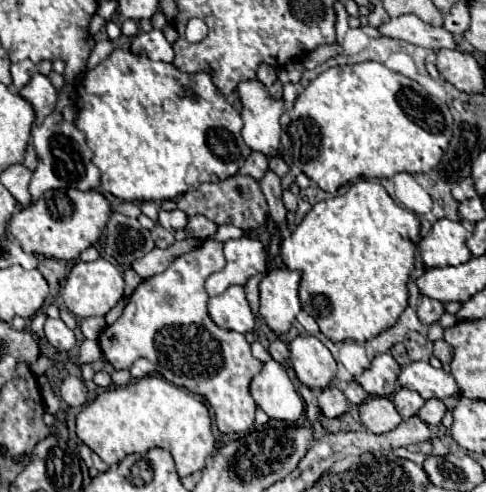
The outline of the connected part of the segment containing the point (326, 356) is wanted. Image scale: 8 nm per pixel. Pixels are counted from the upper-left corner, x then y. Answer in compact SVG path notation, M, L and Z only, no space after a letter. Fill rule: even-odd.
M297 335L291 343L291 367L295 369L297 379L315 389L325 389L335 377L337 363L331 351L313 335Z

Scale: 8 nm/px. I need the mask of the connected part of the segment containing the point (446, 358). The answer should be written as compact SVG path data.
M441 339L441 341L435 341L433 343L433 355L443 363L443 365L447 365L447 363L451 363L453 361L453 349Z

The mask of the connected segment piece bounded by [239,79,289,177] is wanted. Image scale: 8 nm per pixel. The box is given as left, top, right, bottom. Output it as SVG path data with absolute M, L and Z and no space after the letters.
M251 79L251 81L243 81L239 85L239 97L243 103L241 109L241 117L245 121L245 127L241 131L243 141L247 143L247 147L251 151L261 151L263 155L269 155L269 171L273 171L275 175L283 177L289 173L289 165L285 163L285 159L279 153L279 137L281 137L281 123L279 117L281 113L287 109L283 99L273 99L267 91L267 87L259 81L259 79Z

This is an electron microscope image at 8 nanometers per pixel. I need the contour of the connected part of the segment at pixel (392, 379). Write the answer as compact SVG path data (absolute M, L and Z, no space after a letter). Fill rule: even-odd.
M377 355L369 369L365 369L361 375L353 377L369 395L391 395L397 389L397 375L399 375L399 365L391 355Z

